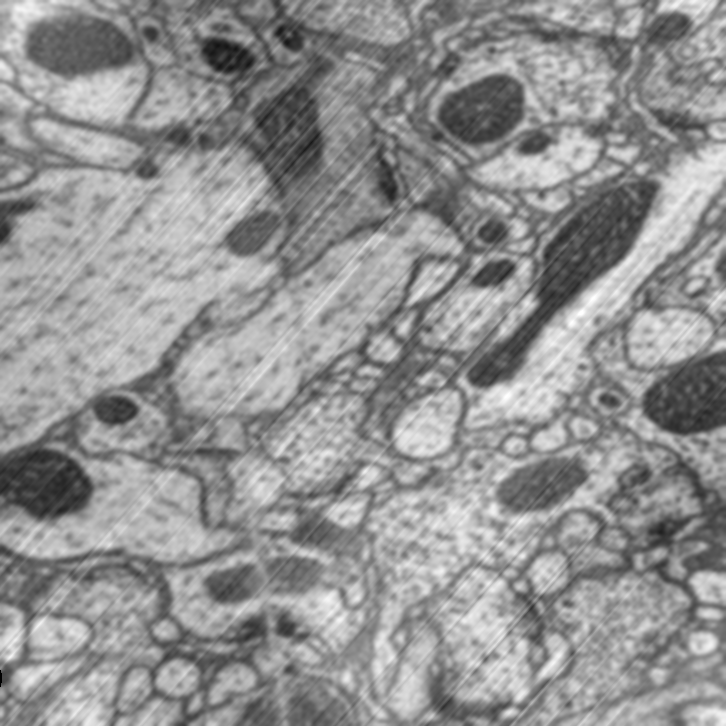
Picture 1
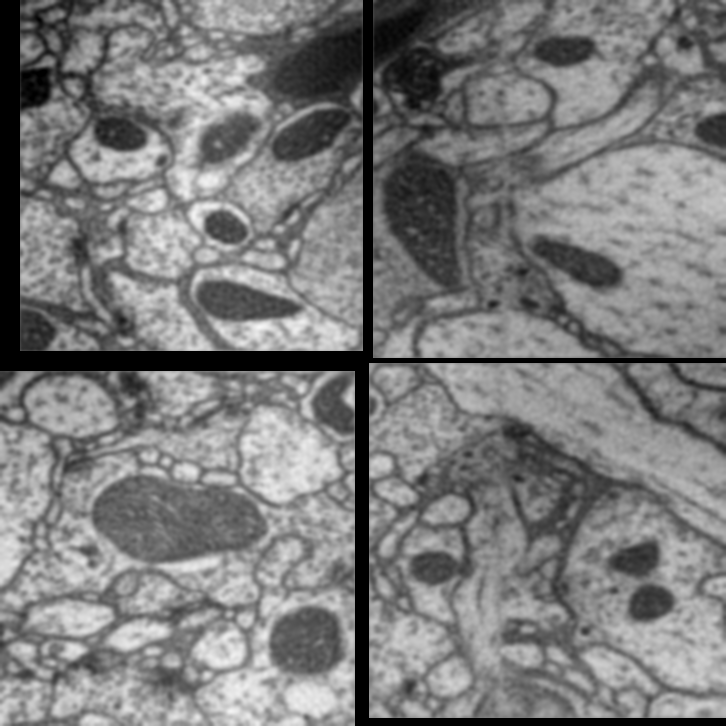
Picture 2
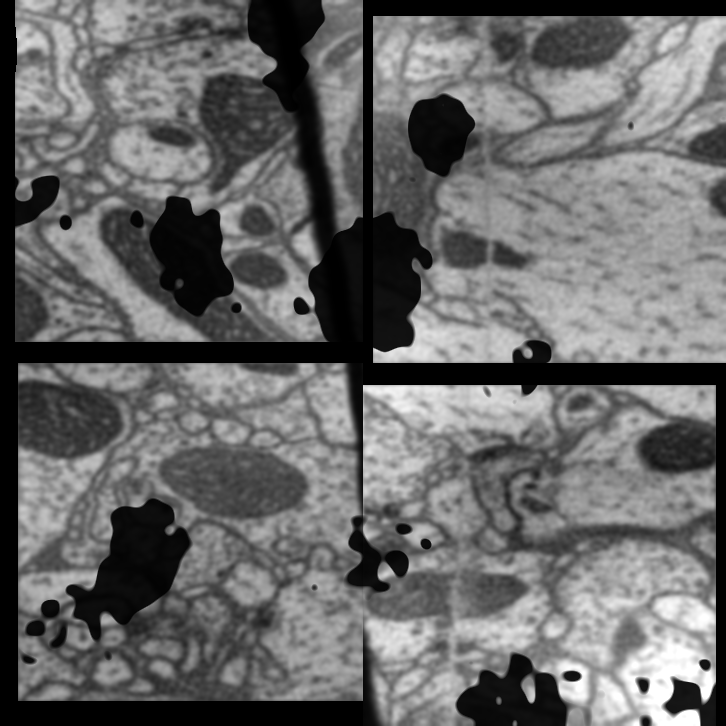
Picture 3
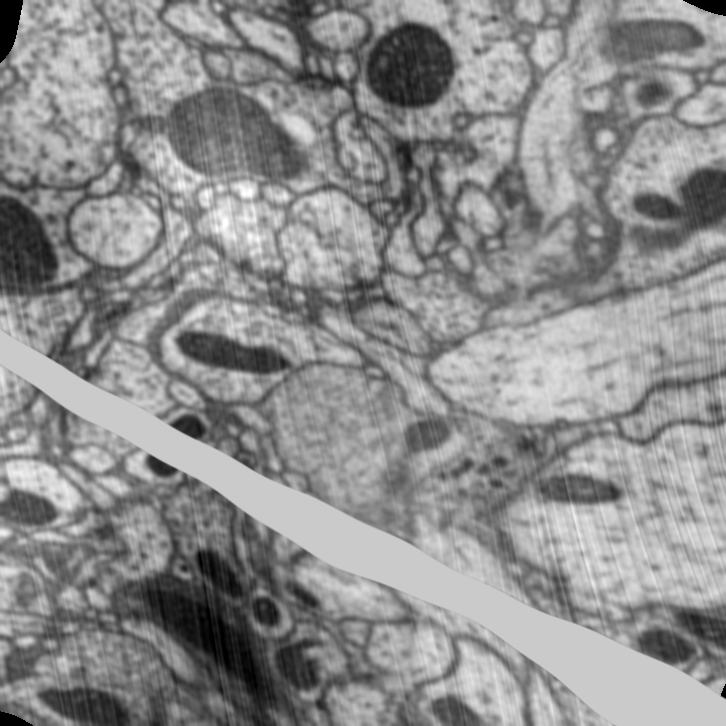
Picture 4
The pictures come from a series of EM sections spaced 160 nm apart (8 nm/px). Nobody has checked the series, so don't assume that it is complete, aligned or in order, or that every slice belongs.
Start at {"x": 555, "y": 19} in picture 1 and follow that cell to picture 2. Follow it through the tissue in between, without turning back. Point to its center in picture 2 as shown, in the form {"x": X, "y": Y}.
{"x": 88, "y": 26}

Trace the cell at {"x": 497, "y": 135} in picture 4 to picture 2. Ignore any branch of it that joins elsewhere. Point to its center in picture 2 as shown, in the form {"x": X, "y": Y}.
{"x": 432, "y": 560}

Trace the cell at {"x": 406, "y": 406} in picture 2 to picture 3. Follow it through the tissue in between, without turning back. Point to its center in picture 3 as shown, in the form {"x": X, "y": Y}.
{"x": 387, "y": 470}

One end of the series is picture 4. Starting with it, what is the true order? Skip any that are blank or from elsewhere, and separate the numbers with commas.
4, 2, 3, 1

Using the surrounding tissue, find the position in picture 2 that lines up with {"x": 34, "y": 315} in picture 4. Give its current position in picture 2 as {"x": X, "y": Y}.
{"x": 51, "y": 293}

